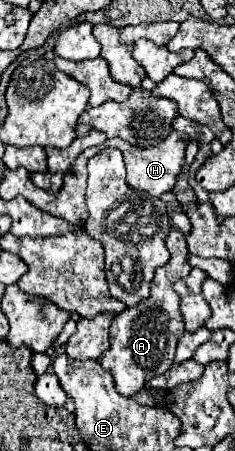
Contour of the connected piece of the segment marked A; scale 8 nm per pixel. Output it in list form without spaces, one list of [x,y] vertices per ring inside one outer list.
[[[170,227],[170,233],[166,235],[166,247],[170,251],[170,261],[164,267],[156,269],[156,275],[150,283],[150,297],[142,299],[136,307],[128,307],[118,313],[110,325],[110,349],[102,355],[100,363],[112,373],[118,393],[122,393],[124,397],[134,397],[146,385],[148,379],[162,375],[170,369],[174,361],[176,343],[184,333],[180,301],[172,285],[180,277],[188,275],[192,267],[188,265],[186,239],[180,229]]]

